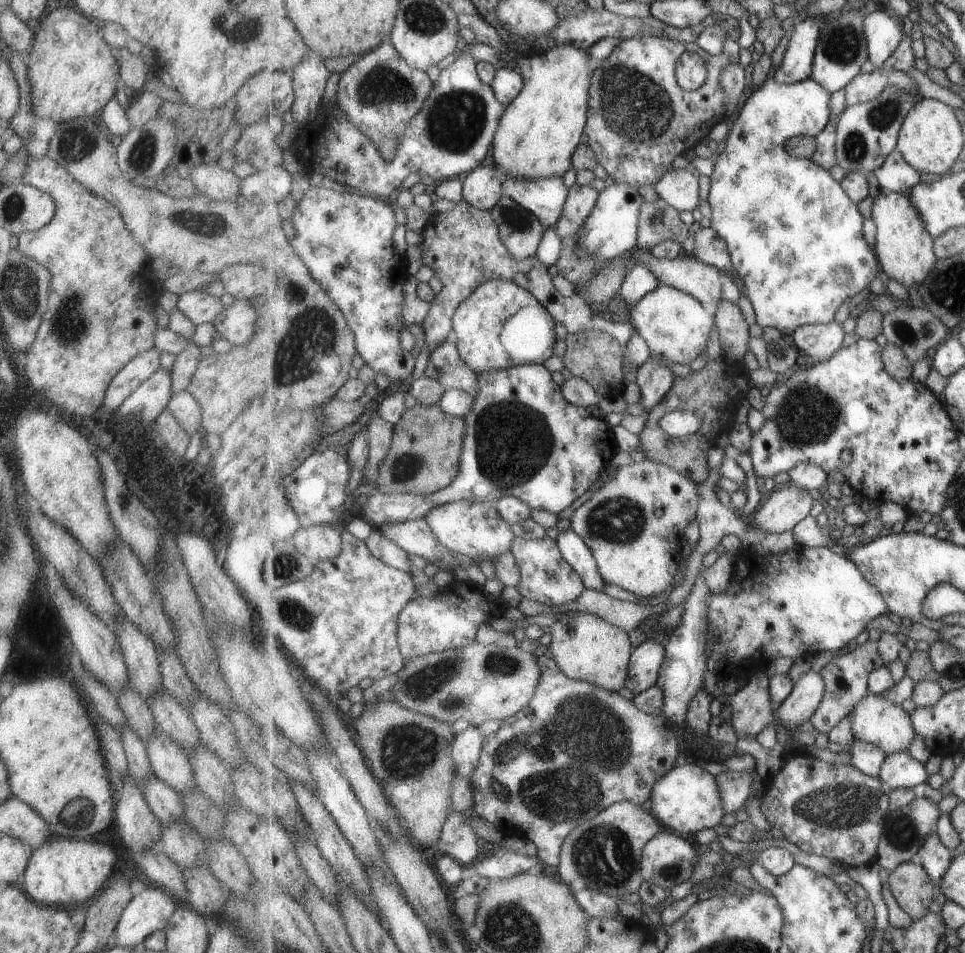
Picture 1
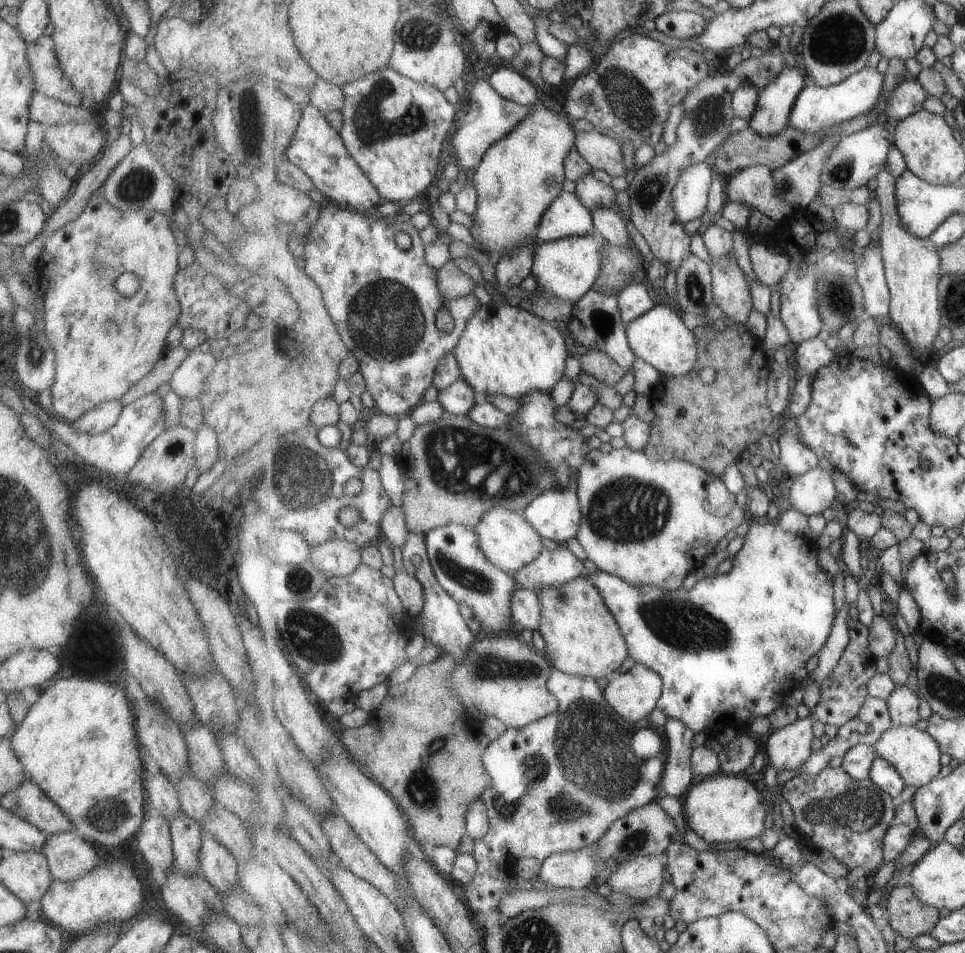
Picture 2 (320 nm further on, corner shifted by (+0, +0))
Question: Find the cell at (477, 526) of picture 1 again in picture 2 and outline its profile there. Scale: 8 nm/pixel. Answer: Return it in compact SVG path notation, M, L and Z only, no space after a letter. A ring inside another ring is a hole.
M491 508L483 514L481 522L475 526L475 532L479 536L479 544L485 552L489 562L497 566L499 570L517 574L523 566L533 562L543 552L543 537L525 519L522 511L507 510L507 508Z

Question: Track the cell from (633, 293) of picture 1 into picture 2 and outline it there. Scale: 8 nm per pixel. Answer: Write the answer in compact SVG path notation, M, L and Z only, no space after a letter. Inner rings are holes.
M634 281L627 288L619 292L618 300L621 306L623 321L628 326L633 320L637 320L652 310L656 305L649 294L649 290L643 284Z

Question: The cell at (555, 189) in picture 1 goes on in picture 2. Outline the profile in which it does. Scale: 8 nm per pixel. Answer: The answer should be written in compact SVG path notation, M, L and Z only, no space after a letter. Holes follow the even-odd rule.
M561 192L543 214L536 238L538 244L543 245L569 236L594 233L598 234L593 216L579 196L574 192Z

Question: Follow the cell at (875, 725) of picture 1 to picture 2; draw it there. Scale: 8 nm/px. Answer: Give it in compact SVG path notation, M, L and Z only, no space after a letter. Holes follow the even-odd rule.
M892 725L889 730L883 732L883 737L874 745L876 756L881 756L887 760L901 776L907 785L912 785L917 789L929 785L937 779L941 772L941 750L939 743L933 740L929 734L921 732L915 726Z

